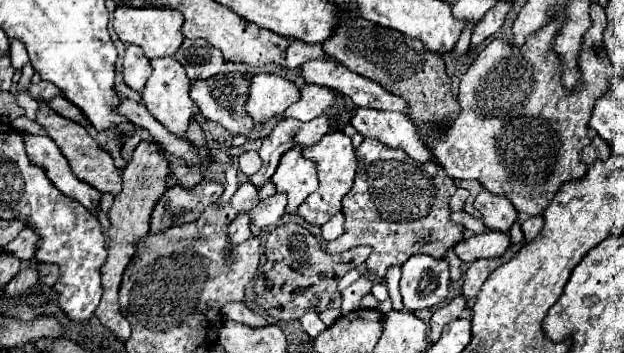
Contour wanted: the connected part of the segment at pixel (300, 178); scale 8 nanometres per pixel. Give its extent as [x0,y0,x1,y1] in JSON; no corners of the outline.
[272,150,318,216]

